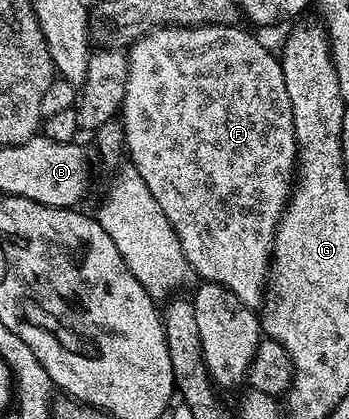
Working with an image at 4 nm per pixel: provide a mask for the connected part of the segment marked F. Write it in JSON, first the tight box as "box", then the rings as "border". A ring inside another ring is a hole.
{"box":[120,27,298,309],"border":[[[158,27],[130,44],[126,56],[128,83],[124,89],[120,122],[126,138],[125,154],[128,156],[129,166],[134,167],[140,177],[144,177],[144,185],[148,185],[152,197],[156,197],[156,205],[164,209],[164,217],[168,217],[172,229],[176,229],[176,237],[184,249],[184,257],[190,262],[191,272],[195,276],[199,275],[199,280],[224,285],[226,289],[236,293],[236,297],[240,297],[244,305],[258,309],[261,308],[268,290],[274,234],[296,182],[298,146],[292,125],[292,101],[288,101],[288,89],[284,86],[279,56],[275,52],[273,55],[252,32],[245,31],[244,27]]]}

